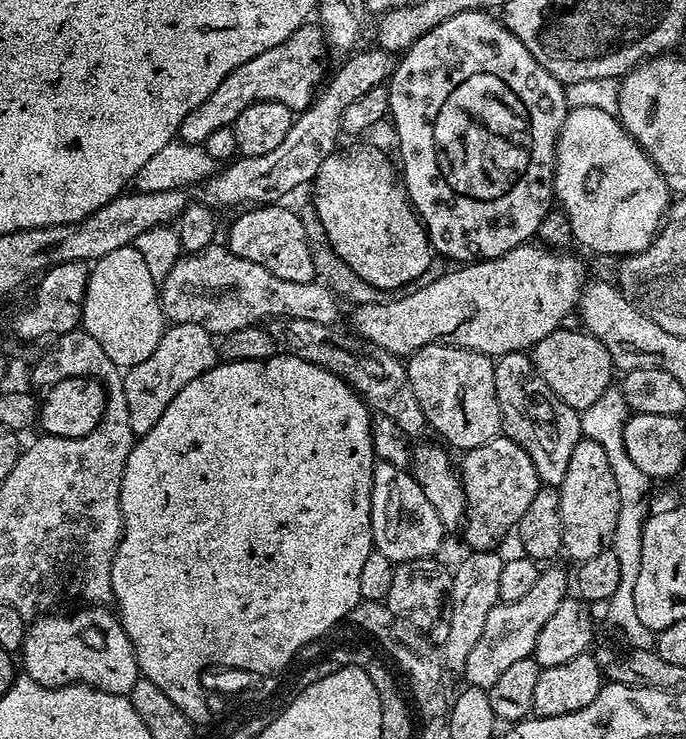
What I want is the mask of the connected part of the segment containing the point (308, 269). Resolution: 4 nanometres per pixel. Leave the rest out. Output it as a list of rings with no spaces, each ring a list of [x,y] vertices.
[[[273,202],[263,206],[252,206],[244,212],[228,228],[226,246],[238,258],[246,258],[250,262],[258,262],[258,266],[266,266],[270,274],[278,278],[286,278],[286,282],[310,282],[316,280],[316,267],[312,251],[306,238],[306,230],[300,221],[299,211],[291,212],[288,208],[279,208]]]

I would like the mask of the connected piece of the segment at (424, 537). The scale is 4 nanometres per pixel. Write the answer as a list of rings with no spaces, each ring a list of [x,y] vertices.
[[[380,462],[372,469],[372,542],[375,551],[386,554],[393,565],[401,564],[407,560],[417,560],[427,556],[435,557],[446,536],[446,530],[434,510],[426,494],[422,494],[422,486],[413,478],[408,468],[399,468]]]

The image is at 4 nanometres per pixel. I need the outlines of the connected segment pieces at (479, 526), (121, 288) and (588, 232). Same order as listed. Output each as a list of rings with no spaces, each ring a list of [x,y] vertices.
[[[501,434],[477,448],[463,453],[464,461],[458,464],[458,475],[464,485],[468,514],[464,518],[462,533],[468,548],[473,552],[490,552],[496,543],[519,525],[522,514],[530,507],[541,482],[530,462],[530,454],[513,440]]]
[[[133,245],[112,250],[93,263],[83,300],[81,327],[122,370],[144,362],[154,352],[166,321],[161,310],[158,282],[152,278],[144,257]]]
[[[594,106],[573,108],[564,120],[560,136],[556,139],[556,170],[552,173],[552,187],[559,207],[570,218],[575,243],[577,245],[580,243],[582,247],[589,248],[592,252],[601,252],[604,256],[616,256],[615,258],[623,258],[634,252],[646,250],[646,246],[650,244],[652,239],[656,237],[656,233],[660,231],[666,219],[666,213],[670,208],[670,199],[668,200],[670,189],[666,178],[658,170],[658,166],[646,155],[642,145],[625,130],[623,124],[620,123],[613,113],[595,109]]]

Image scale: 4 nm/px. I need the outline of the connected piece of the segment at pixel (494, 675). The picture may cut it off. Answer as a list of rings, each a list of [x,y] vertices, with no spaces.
[[[548,566],[541,571],[538,582],[534,582],[530,594],[518,598],[518,602],[497,603],[496,607],[490,610],[490,614],[486,614],[486,627],[482,630],[478,642],[474,642],[474,650],[470,650],[462,673],[463,679],[468,679],[467,683],[471,687],[487,690],[494,686],[494,682],[498,682],[499,676],[509,666],[514,666],[514,662],[522,662],[535,653],[542,626],[550,622],[554,610],[562,606],[570,592],[569,573],[567,576],[562,569],[552,567],[556,566]]]

